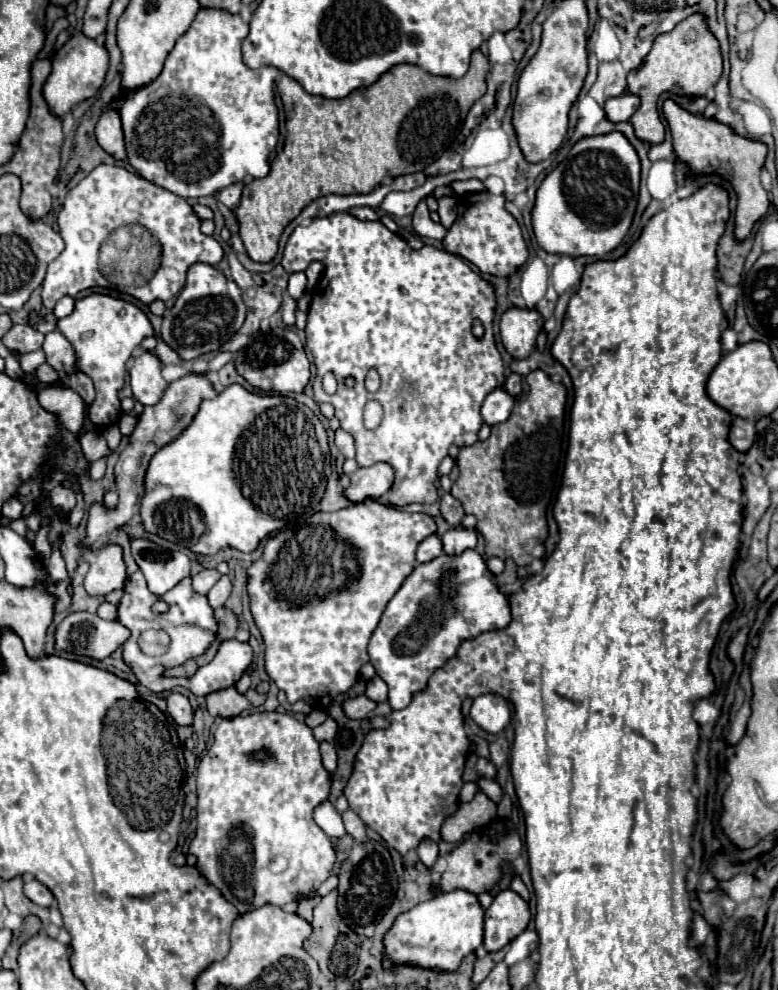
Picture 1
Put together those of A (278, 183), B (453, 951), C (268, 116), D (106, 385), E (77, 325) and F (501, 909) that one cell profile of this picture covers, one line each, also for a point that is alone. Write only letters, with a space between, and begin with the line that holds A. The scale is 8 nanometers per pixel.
A
B
C
D E
F

